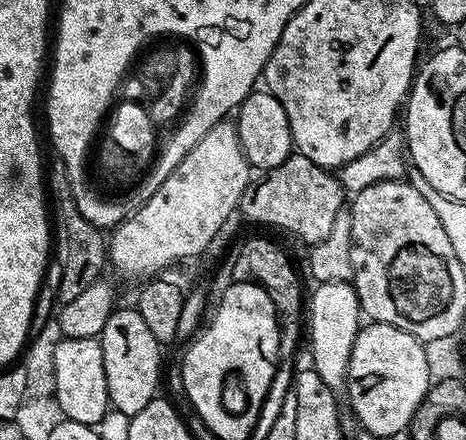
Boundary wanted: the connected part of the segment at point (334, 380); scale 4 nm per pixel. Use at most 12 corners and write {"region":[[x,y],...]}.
{"region":[[347,281],[315,286],[306,305],[311,368],[334,391],[348,384],[362,328]]}

